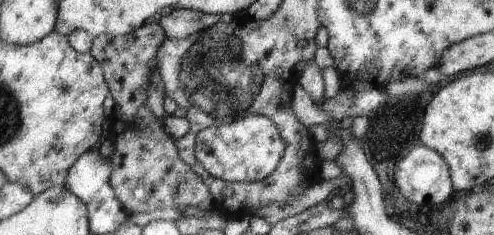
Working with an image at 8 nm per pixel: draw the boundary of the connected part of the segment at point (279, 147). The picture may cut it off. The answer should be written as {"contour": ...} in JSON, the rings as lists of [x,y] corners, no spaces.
{"contour":[[[251,114],[218,127],[202,130],[197,138],[197,158],[215,178],[233,184],[255,182],[269,177],[285,156],[286,143],[278,125],[263,115]]]}

